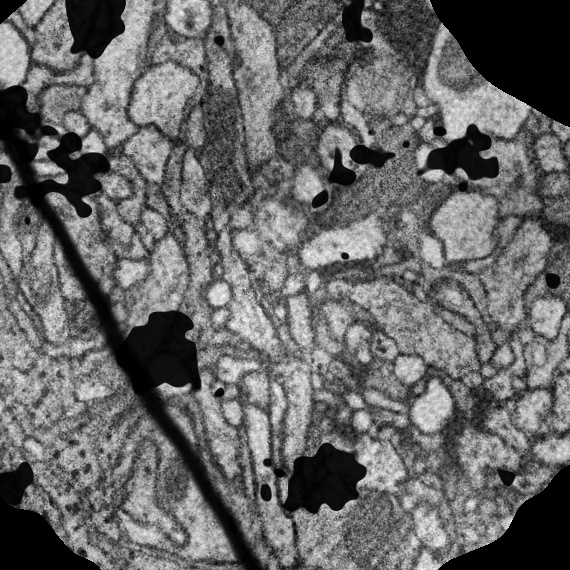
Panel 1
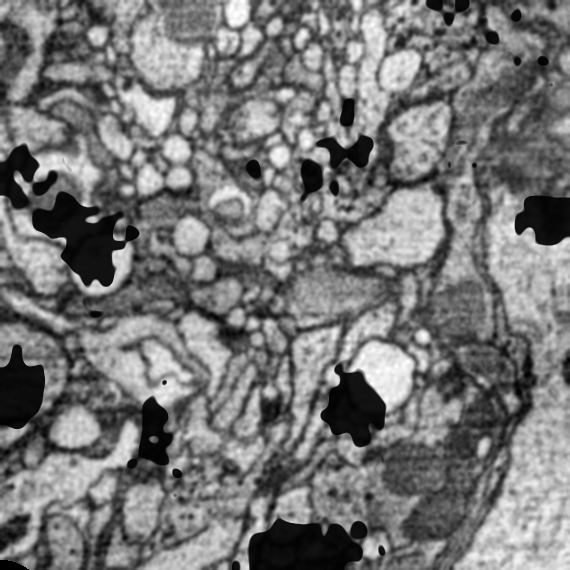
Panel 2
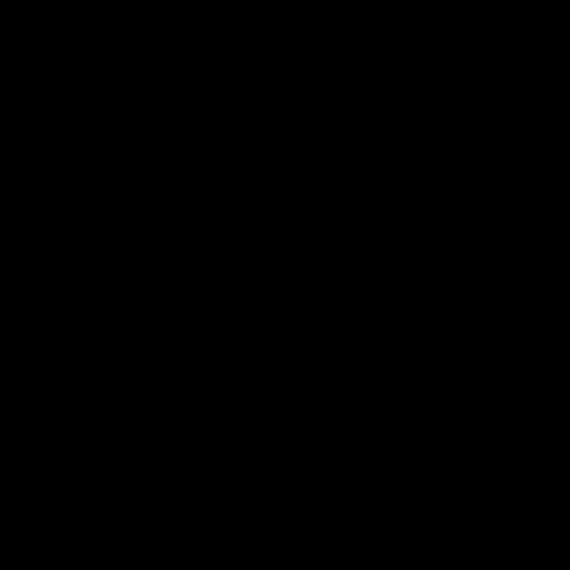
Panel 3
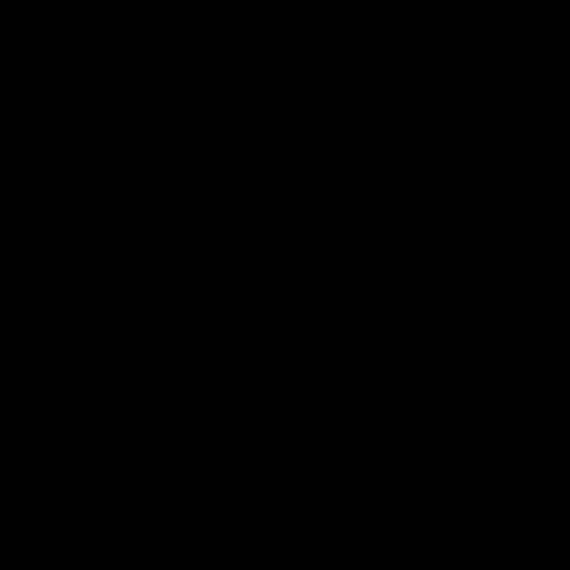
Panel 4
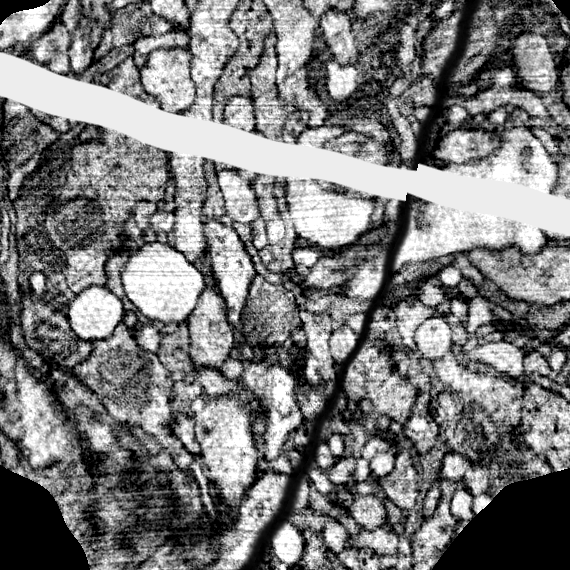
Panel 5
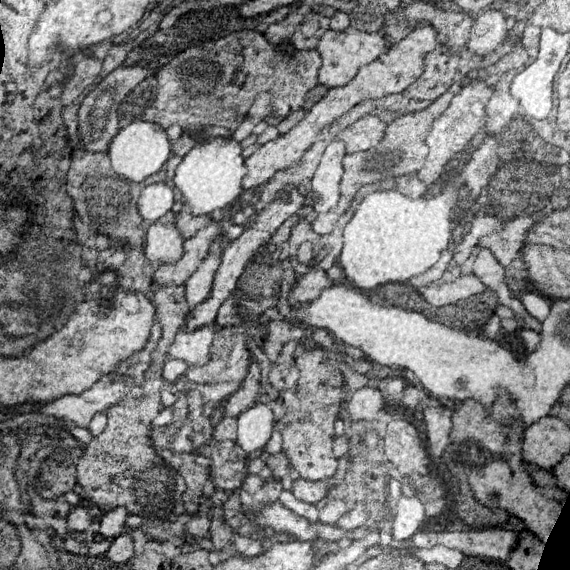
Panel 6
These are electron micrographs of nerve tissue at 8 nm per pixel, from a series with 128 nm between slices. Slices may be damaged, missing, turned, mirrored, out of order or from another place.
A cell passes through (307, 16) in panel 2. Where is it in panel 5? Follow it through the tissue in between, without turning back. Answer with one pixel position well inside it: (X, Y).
(383, 542)

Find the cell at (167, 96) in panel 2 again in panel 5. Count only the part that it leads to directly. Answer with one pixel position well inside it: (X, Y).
(506, 356)

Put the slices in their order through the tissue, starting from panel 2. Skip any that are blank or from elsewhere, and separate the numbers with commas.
2, 5, 6, 1

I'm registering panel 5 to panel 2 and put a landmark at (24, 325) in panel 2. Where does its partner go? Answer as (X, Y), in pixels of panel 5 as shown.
(461, 78)

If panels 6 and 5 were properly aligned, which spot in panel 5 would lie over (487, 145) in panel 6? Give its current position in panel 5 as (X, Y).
(337, 39)

